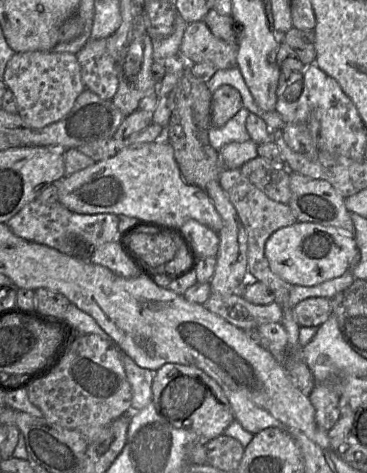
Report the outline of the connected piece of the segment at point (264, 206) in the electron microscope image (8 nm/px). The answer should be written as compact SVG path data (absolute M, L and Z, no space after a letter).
M224 168L219 175L218 182L235 207L247 234L247 271L253 278L268 286L274 293L275 302L283 310L281 324L288 336L287 352L300 355L302 348L299 342L300 326L295 320L294 307L289 302L289 293L292 285L271 270L265 256L265 244L268 238L278 229L295 224L297 221L296 217L288 204L279 203L268 198L242 174L240 169Z

